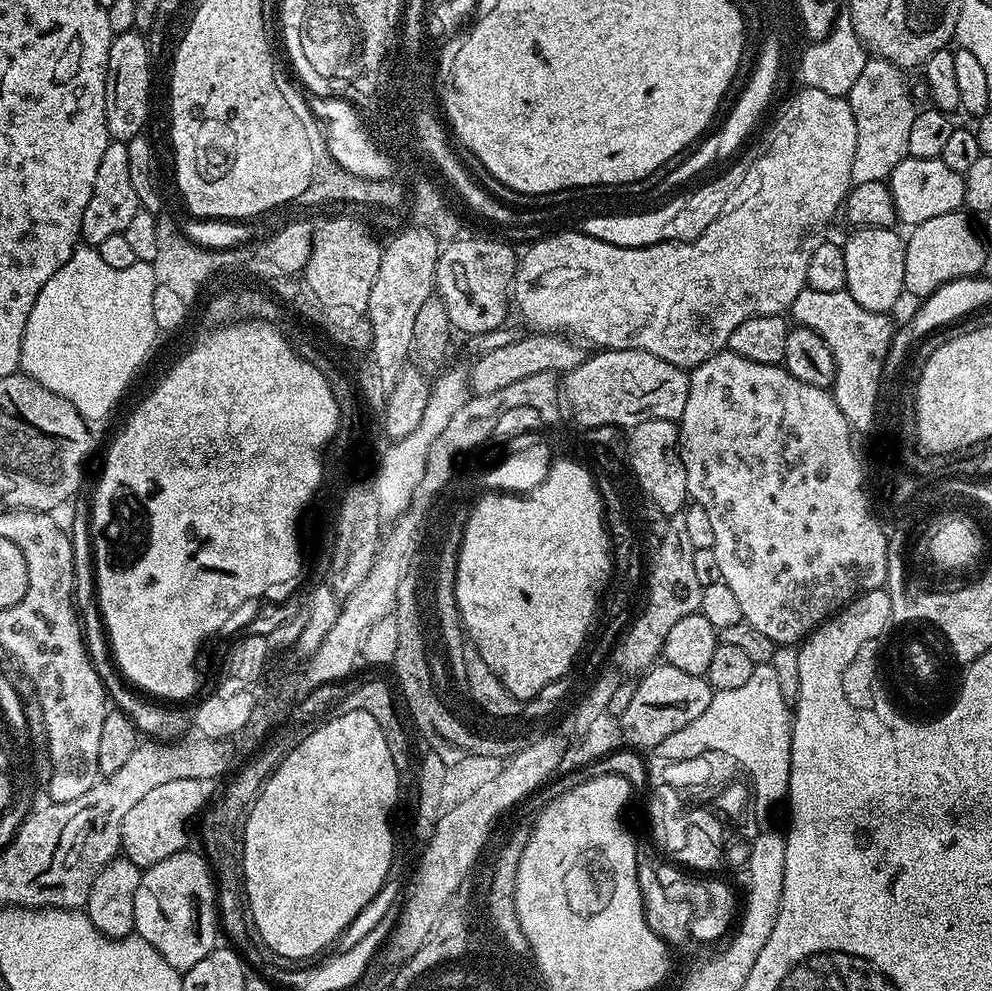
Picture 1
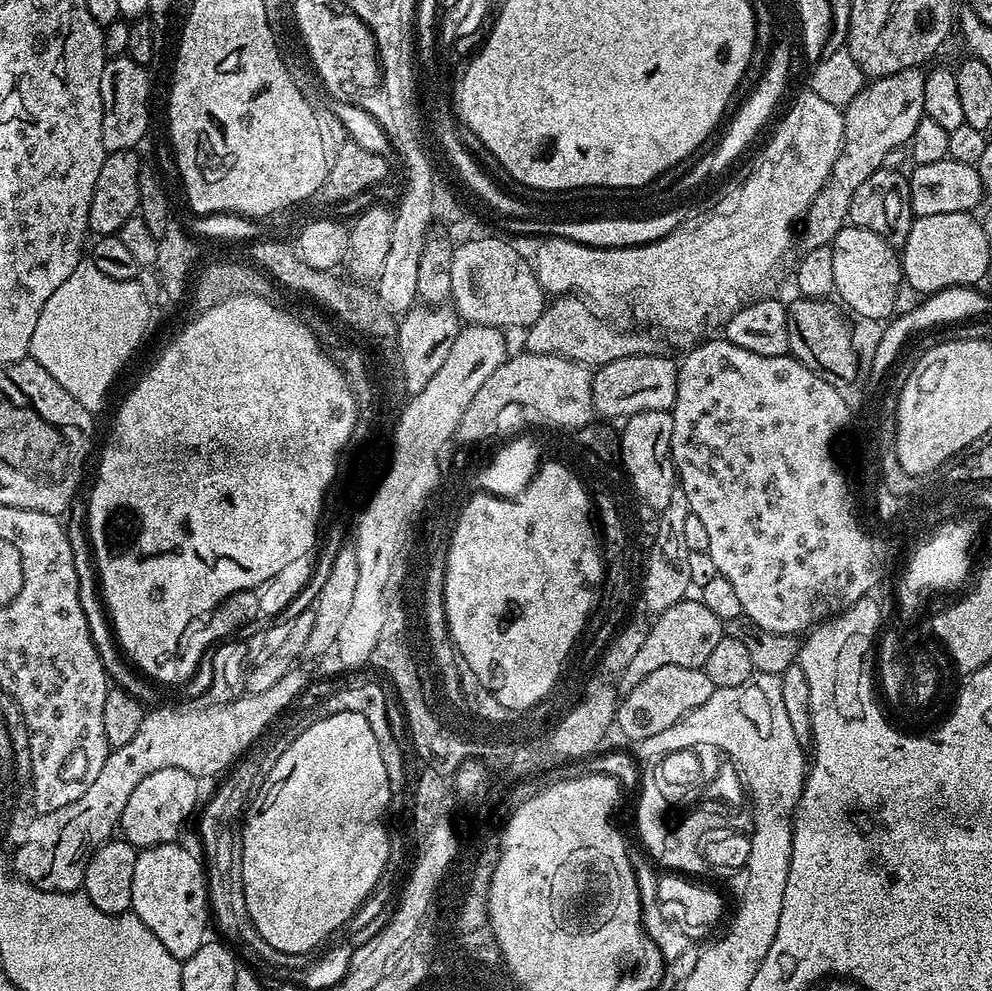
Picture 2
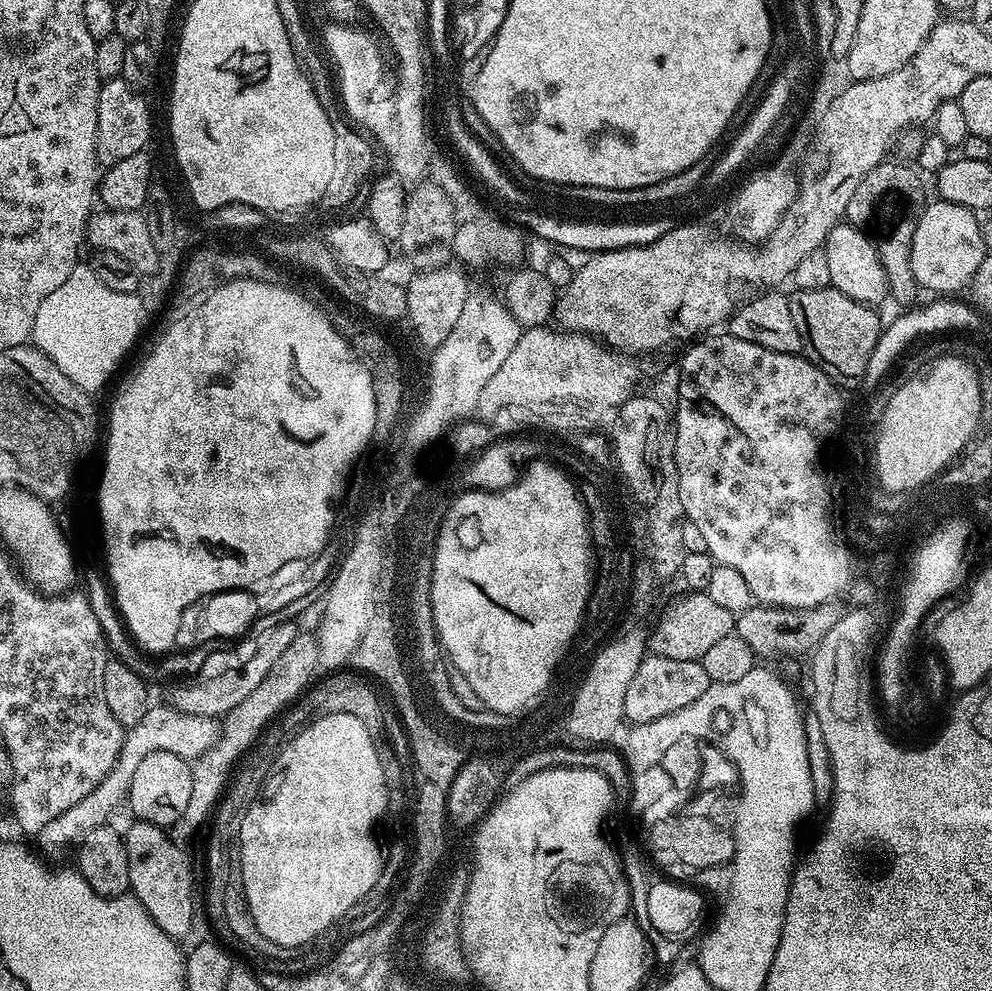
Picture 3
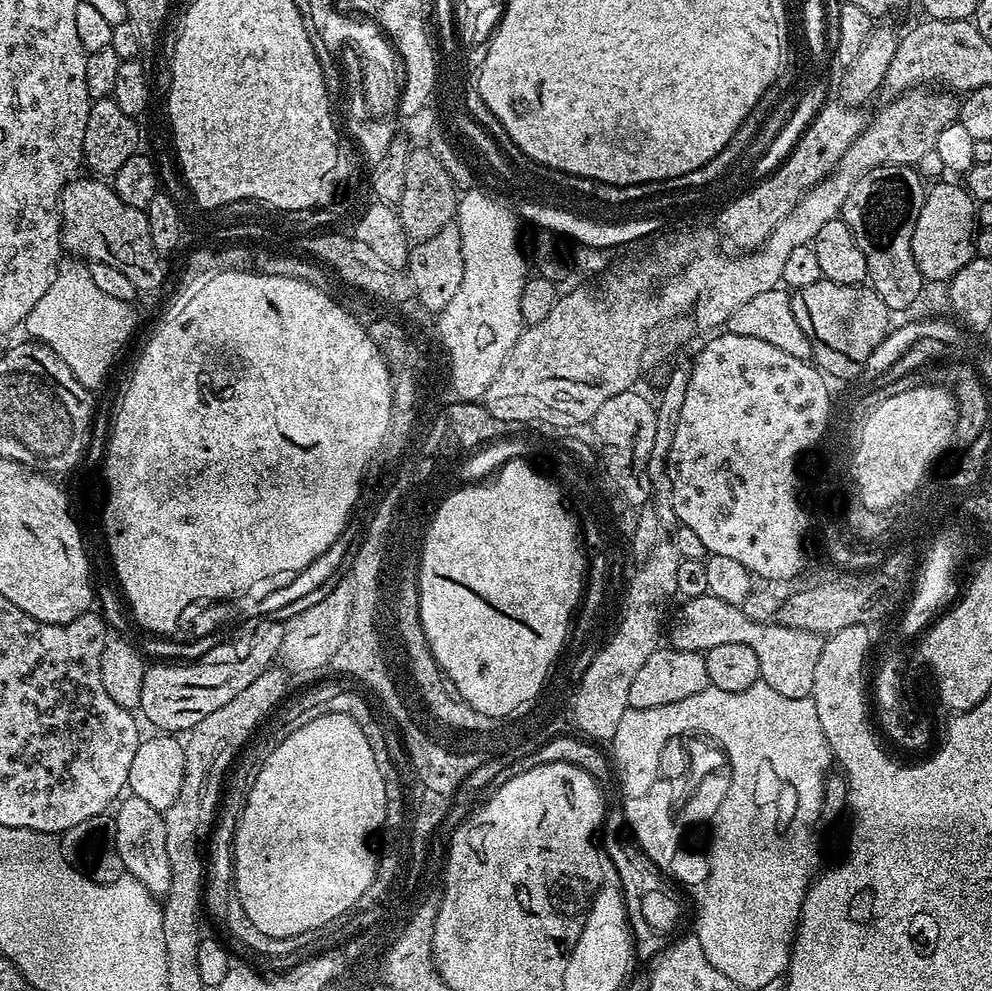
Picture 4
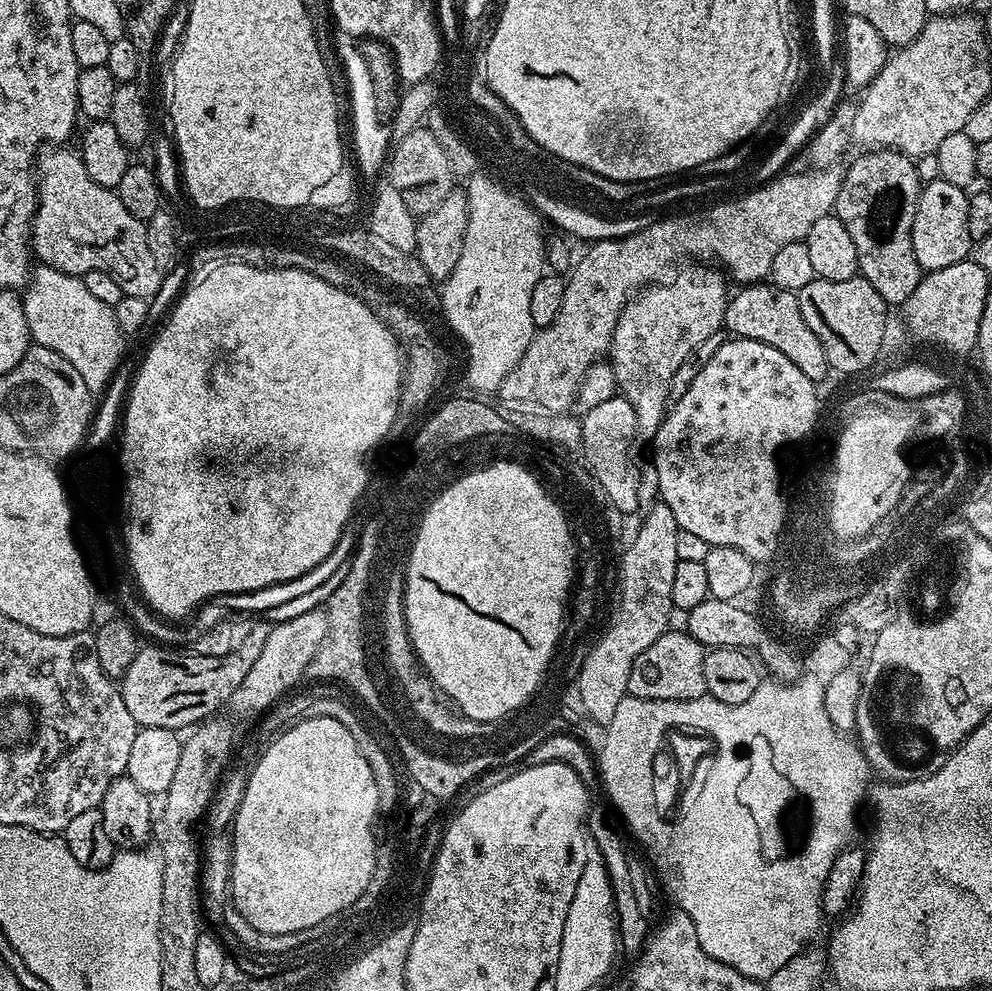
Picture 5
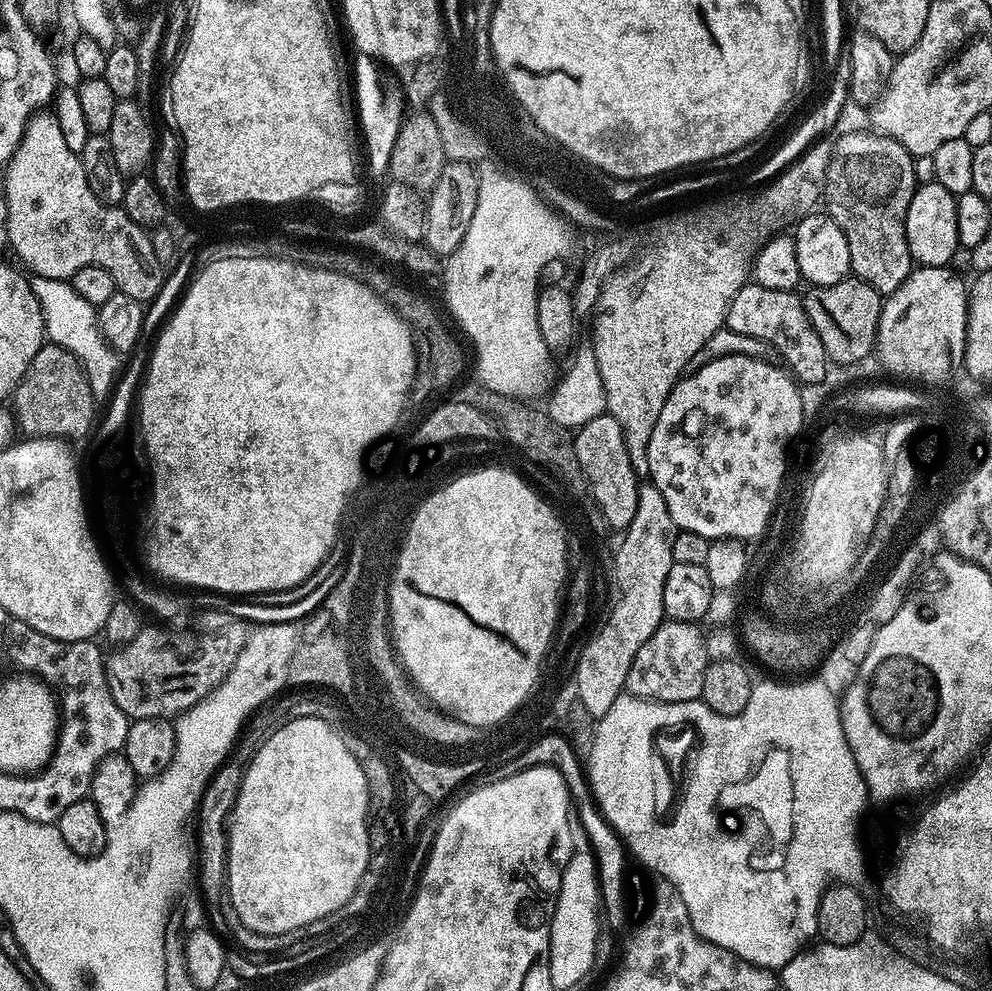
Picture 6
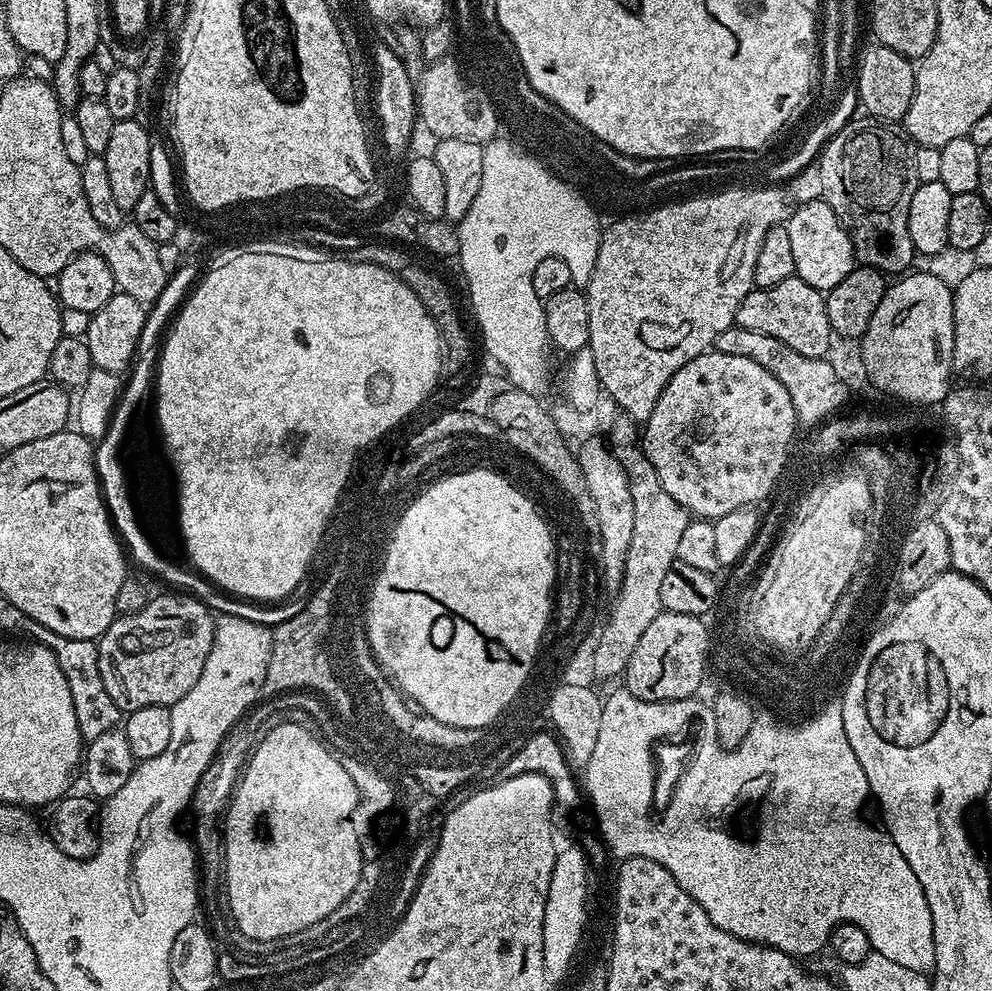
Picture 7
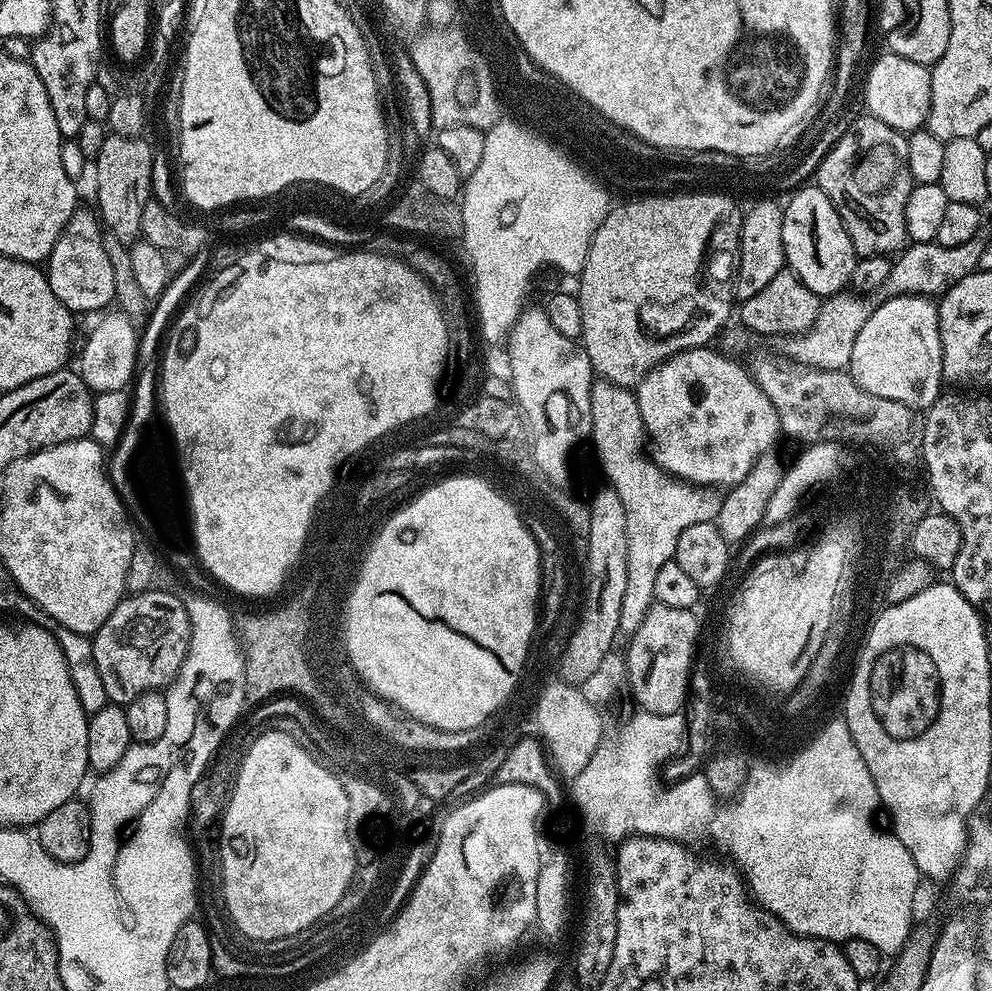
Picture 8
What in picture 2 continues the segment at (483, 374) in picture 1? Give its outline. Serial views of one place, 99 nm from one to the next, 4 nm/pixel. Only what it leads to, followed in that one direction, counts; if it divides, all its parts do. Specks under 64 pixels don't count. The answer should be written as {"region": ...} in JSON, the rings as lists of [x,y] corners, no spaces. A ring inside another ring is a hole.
{"region":[[[564,294],[547,305],[542,314],[542,318],[538,318],[538,322],[534,322],[526,329],[528,336],[527,351],[537,352],[538,354],[554,354],[555,356],[564,356],[568,360],[576,360],[579,364],[589,366],[599,366],[609,364],[618,358],[626,358],[627,356],[650,356],[661,351],[660,344],[652,336],[647,336],[647,331],[636,330],[640,332],[612,332],[612,328],[594,311],[593,305],[589,301],[581,298],[576,294]]]}

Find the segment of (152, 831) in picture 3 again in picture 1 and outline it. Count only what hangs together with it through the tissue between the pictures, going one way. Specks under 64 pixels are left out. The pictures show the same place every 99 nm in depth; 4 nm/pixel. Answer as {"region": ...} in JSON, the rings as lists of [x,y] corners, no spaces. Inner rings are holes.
{"region":[[[185,850],[162,858],[140,873],[138,891],[134,893],[134,932],[142,937],[170,966],[183,974],[194,962],[218,947],[218,909],[216,886],[208,861],[199,851]]]}

